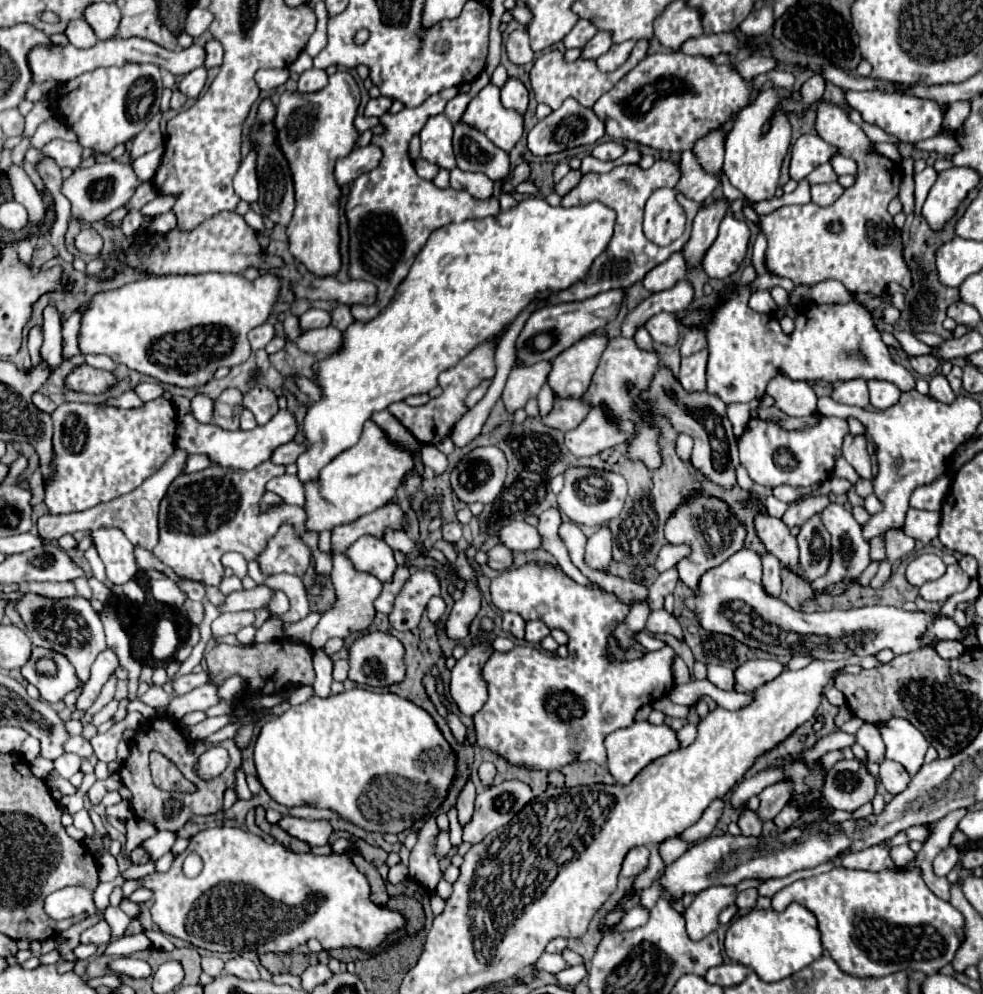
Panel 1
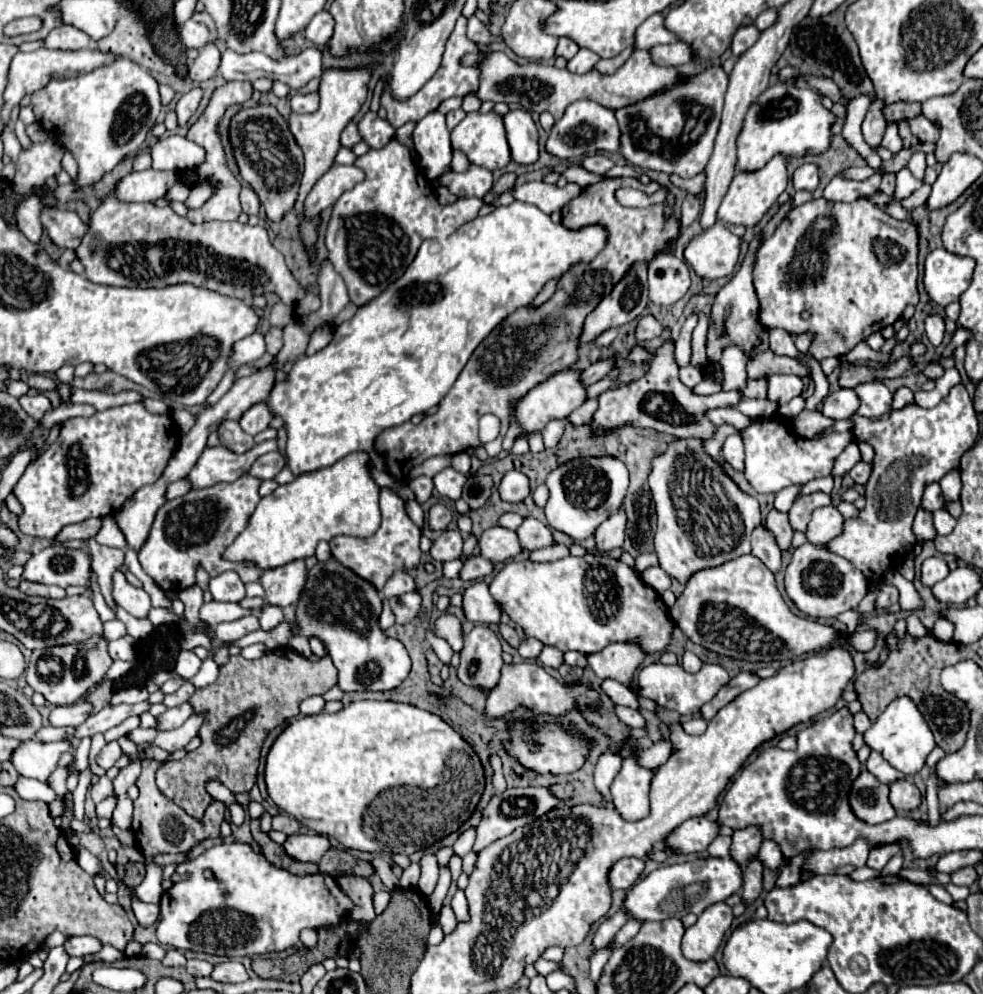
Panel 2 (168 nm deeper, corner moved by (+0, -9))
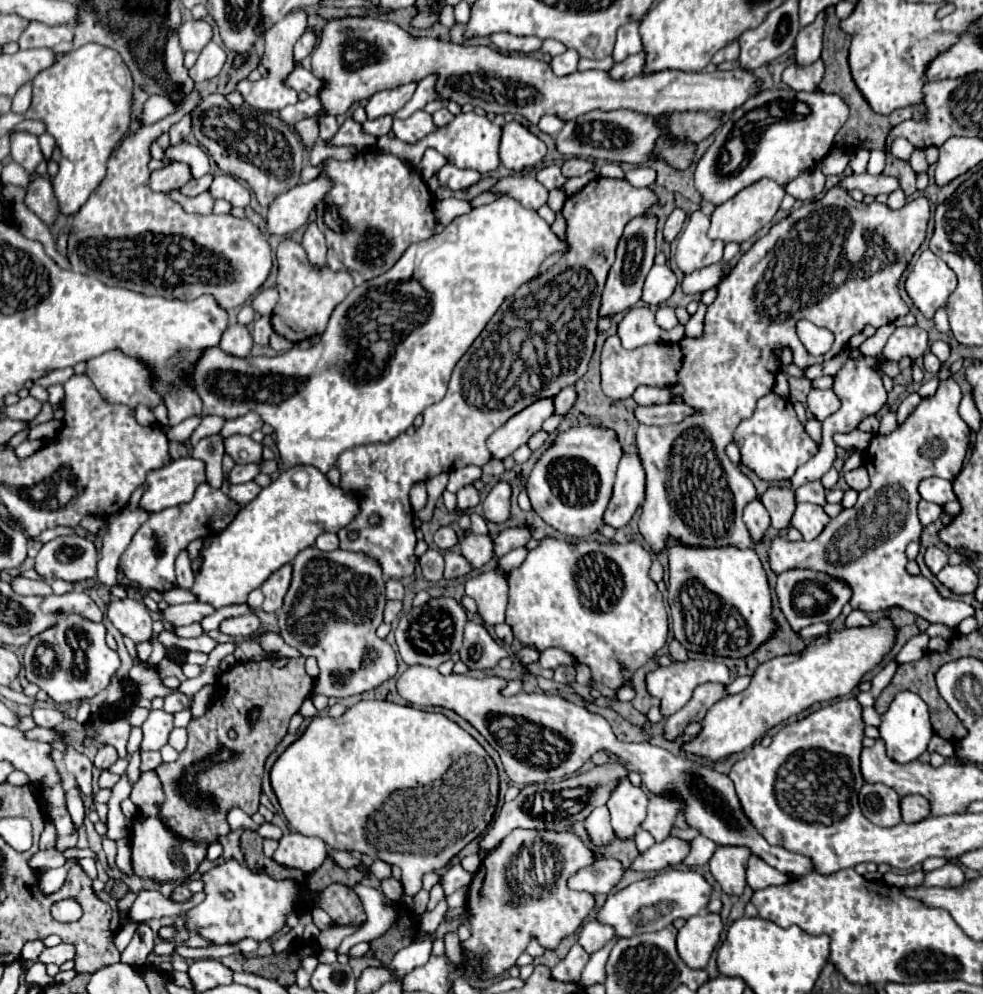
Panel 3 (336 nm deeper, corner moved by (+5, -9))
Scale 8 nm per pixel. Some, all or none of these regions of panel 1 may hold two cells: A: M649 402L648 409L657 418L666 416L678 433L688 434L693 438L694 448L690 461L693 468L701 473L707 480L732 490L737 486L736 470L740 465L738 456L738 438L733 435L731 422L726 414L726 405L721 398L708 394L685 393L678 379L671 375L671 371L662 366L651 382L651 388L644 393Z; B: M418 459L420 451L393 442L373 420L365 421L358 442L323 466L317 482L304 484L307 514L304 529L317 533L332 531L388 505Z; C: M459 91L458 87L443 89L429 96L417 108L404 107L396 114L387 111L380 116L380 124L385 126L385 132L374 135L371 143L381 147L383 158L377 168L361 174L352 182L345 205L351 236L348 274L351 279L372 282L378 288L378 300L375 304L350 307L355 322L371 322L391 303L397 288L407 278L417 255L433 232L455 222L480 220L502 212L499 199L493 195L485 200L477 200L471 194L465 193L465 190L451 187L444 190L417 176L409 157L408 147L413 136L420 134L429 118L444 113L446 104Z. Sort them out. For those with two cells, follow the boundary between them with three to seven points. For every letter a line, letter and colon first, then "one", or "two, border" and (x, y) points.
A: one
B: one
C: one

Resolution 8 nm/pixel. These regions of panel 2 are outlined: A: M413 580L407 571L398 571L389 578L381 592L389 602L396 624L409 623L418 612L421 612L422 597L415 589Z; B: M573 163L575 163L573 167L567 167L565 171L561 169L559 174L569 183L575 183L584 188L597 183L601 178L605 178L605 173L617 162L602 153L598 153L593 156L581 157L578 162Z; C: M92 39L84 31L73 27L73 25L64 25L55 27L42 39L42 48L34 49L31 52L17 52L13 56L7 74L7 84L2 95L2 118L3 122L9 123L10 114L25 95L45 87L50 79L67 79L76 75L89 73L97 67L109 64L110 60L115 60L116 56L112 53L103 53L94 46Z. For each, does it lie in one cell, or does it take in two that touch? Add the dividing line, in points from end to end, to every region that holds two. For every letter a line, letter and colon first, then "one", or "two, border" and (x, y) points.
A: two, border (416, 590), (391, 596), (387, 599)
B: two, border (578, 162), (585, 169), (601, 177)
C: two, border (93, 46), (78, 49), (51, 49), (43, 47)

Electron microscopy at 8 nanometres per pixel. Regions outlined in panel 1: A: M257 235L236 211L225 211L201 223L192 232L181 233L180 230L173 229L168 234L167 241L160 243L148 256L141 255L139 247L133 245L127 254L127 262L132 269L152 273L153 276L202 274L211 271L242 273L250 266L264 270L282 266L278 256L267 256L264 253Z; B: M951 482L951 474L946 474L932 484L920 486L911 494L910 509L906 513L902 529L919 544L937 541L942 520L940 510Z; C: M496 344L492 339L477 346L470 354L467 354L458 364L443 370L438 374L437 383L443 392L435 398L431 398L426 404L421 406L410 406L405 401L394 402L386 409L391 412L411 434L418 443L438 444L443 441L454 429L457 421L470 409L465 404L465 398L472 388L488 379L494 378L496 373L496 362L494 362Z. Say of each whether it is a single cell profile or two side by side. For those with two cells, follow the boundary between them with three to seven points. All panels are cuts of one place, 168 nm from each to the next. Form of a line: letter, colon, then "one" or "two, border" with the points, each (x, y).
A: one
B: two, border (910, 508), (925, 509), (939, 511)
C: one

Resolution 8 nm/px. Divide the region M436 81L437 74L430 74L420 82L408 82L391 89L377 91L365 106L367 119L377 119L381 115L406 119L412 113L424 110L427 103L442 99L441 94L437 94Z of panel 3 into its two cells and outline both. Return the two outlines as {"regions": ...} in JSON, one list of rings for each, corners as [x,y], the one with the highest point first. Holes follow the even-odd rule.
{"regions":[[[[430,74],[420,82],[417,82],[417,89],[412,95],[412,98],[402,109],[400,109],[396,114],[393,114],[393,118],[406,119],[412,113],[418,110],[424,110],[427,103],[435,100],[441,100],[441,94],[437,94],[436,89],[437,74]]],[[[408,82],[391,89],[377,91],[369,98],[365,106],[367,119],[377,119],[381,115],[393,116],[410,101],[416,89],[417,82]]]]}

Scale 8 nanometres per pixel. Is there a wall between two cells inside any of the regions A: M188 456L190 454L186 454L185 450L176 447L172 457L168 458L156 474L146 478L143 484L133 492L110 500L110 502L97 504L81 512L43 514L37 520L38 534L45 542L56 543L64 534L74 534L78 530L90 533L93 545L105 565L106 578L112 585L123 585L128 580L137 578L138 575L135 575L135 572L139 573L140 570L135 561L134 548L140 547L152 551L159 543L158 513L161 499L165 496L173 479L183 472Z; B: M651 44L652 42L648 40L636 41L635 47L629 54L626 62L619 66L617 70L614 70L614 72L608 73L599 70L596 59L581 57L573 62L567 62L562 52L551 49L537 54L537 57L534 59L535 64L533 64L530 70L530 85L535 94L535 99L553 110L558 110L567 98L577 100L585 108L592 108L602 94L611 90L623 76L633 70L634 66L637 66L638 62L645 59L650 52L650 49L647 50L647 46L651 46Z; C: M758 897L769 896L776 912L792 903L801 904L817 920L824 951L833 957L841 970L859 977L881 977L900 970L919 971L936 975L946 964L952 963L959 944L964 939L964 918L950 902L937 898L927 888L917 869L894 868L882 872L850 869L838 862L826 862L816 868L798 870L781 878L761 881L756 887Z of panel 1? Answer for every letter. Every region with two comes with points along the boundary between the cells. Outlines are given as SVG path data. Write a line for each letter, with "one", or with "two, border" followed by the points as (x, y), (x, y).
A: two, border (89, 532), (98, 526), (113, 525), (118, 527), (136, 546)
B: one
C: two, border (837, 863), (821, 873), (797, 879), (785, 885), (770, 897)

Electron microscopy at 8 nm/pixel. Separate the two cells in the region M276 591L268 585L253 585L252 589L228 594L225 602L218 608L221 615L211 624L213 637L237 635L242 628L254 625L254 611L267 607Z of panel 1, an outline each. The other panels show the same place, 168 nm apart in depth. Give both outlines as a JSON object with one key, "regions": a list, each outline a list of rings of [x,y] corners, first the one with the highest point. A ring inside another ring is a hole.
{"regions":[[[[253,585],[252,589],[242,589],[228,594],[225,602],[218,608],[220,612],[258,611],[267,607],[276,594],[276,589],[268,585]]],[[[250,611],[222,612],[211,624],[213,637],[237,635],[242,628],[254,625],[255,618]]]]}

